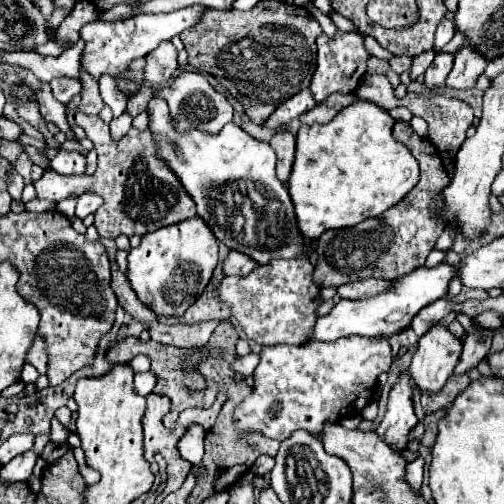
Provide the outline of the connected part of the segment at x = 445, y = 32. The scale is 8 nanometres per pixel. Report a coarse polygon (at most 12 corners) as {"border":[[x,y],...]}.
{"border":[[444,18],[435,33],[434,49],[441,49],[455,34],[453,24]]}

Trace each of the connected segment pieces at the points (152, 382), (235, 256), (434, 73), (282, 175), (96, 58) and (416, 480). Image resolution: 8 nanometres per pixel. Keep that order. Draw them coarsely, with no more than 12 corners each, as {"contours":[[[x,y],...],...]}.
{"contours":[[[152,371],[134,375],[134,389],[140,395],[152,393],[156,375]],[[230,251],[224,261],[224,275],[246,277],[256,265],[250,257]],[[438,53],[424,73],[428,87],[444,85],[454,53]],[[278,131],[272,141],[276,151],[276,175],[288,183],[296,137]],[[202,5],[80,29],[82,67],[118,77],[192,27]],[[416,457],[406,467],[406,481],[412,489],[422,485],[424,459]]]}

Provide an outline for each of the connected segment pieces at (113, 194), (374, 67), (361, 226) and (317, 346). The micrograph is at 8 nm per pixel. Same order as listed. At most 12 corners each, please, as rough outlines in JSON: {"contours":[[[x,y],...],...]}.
{"contours":[[[66,105],[98,151],[94,175],[46,171],[38,199],[96,193],[104,239],[146,235],[196,215],[150,131],[112,139]],[[370,57],[368,73],[382,73],[398,87],[400,75],[392,71],[388,59]],[[406,121],[394,137],[420,181],[386,213],[318,237],[314,283],[396,279],[444,231],[434,195],[450,183],[438,149]],[[388,339],[262,347],[240,431],[284,441],[356,417]]]}

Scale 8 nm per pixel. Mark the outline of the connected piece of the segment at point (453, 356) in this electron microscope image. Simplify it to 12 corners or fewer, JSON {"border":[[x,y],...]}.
{"border":[[436,323],[418,339],[410,373],[420,393],[444,387],[462,341]]}

